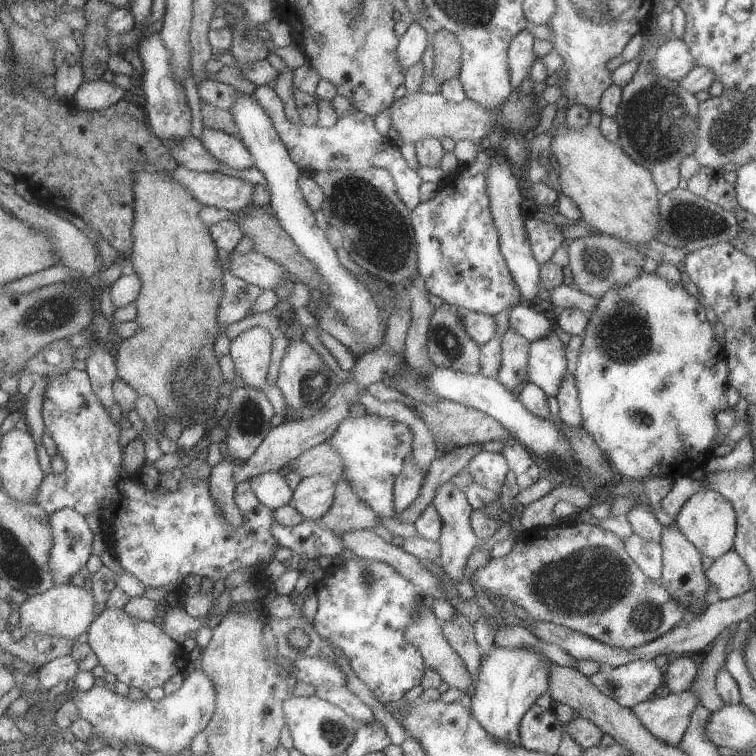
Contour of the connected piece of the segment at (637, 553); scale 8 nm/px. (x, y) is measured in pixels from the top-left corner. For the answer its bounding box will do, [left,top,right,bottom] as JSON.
[622,533,662,580]

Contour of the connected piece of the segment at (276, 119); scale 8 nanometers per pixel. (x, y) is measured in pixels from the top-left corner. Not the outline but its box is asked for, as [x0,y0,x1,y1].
[252,86,421,211]

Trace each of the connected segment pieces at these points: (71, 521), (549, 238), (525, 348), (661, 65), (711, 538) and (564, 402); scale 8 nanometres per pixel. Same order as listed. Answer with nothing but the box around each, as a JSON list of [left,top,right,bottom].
[[50,508,93,584],[524,214,563,266],[498,329,532,390],[650,36,696,81],[674,491,736,560],[555,373,582,428]]

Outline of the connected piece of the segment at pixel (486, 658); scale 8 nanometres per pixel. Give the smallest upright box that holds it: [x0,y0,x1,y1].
[471,644,552,745]

